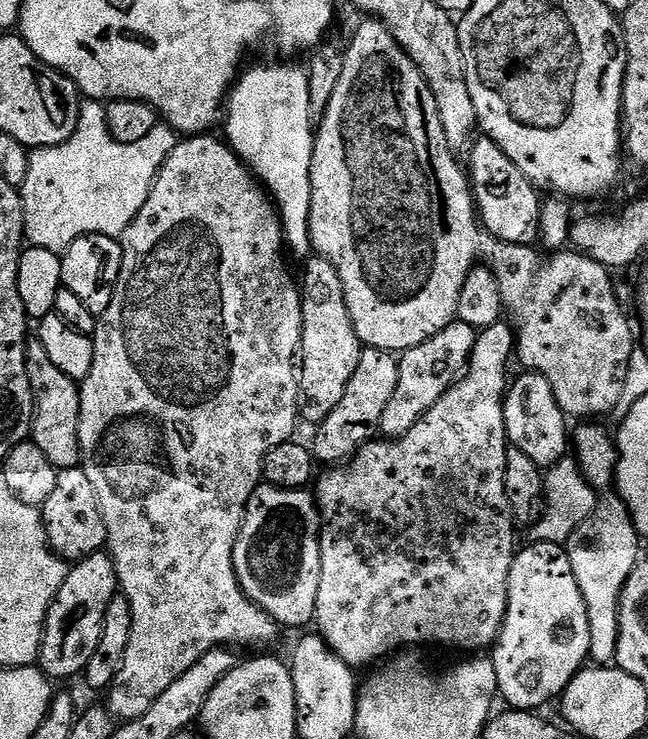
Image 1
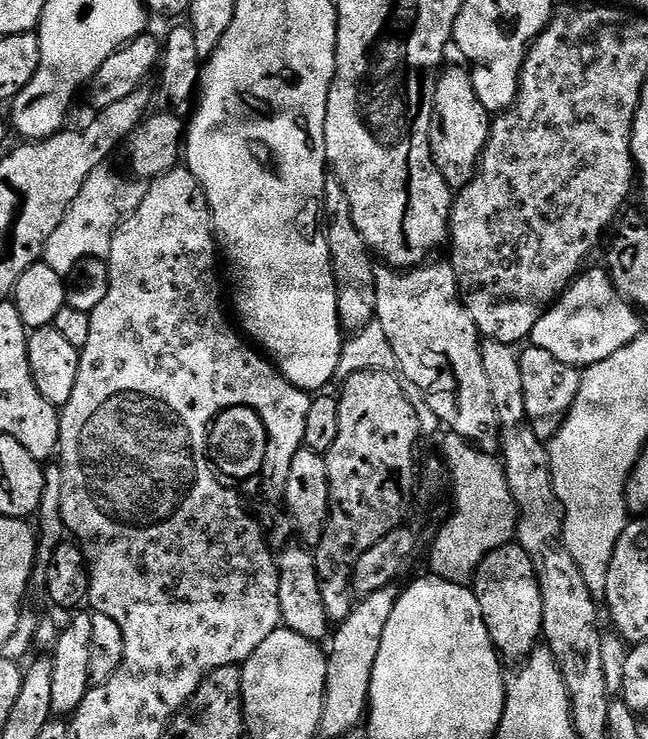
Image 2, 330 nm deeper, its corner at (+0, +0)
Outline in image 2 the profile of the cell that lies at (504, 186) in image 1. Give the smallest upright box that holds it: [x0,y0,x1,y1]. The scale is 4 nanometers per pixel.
[432,42,490,190]

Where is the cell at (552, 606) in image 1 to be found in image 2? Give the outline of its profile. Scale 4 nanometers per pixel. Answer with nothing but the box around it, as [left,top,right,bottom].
[474,542,542,662]

